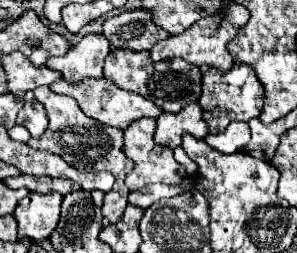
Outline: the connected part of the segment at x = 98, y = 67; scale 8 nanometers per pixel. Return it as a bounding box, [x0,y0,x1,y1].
[46,33,110,83]

